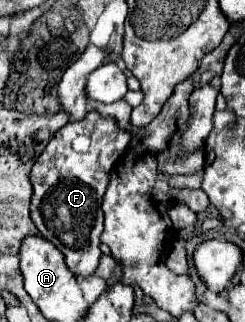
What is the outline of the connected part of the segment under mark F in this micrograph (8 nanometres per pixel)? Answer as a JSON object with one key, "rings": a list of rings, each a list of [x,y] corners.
{"rings":[[[91,111],[81,121],[71,121],[65,127],[61,127],[45,151],[37,157],[37,163],[31,171],[31,183],[33,183],[33,197],[31,197],[31,219],[35,221],[37,229],[43,237],[47,237],[59,251],[65,255],[67,267],[73,271],[73,275],[79,275],[83,279],[91,277],[99,265],[101,259],[101,233],[103,233],[103,195],[109,187],[109,171],[117,163],[121,155],[125,155],[127,145],[131,141],[131,135],[125,133],[115,125],[113,119],[101,117],[97,111]]]}

